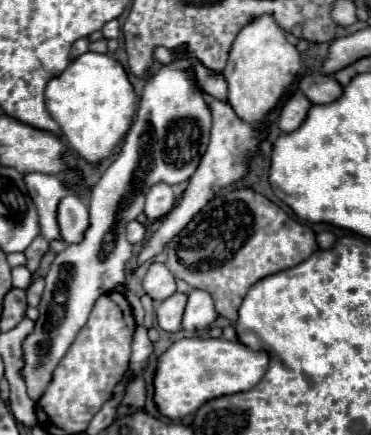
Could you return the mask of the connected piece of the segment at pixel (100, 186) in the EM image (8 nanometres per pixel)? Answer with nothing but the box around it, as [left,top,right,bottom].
[19,58,211,400]

